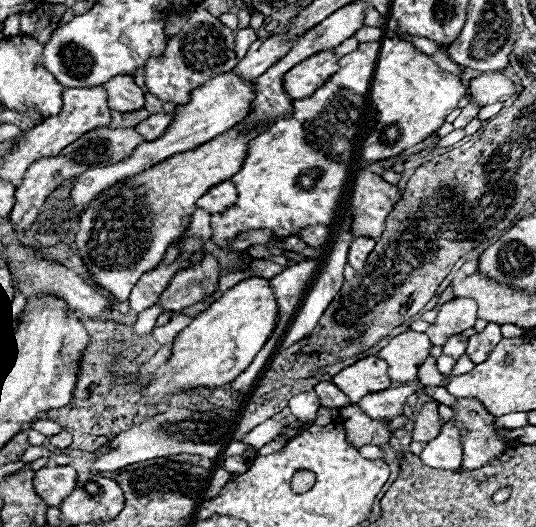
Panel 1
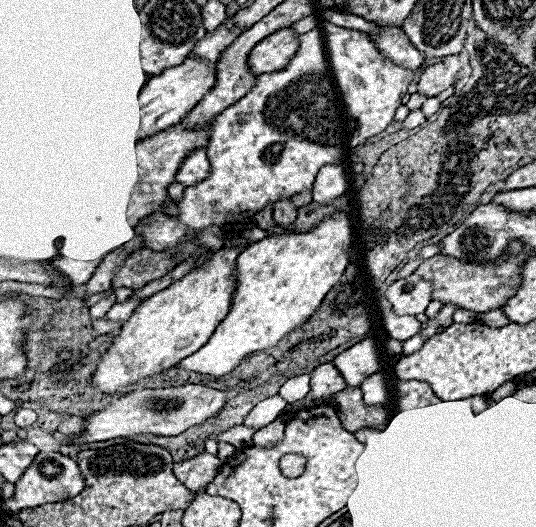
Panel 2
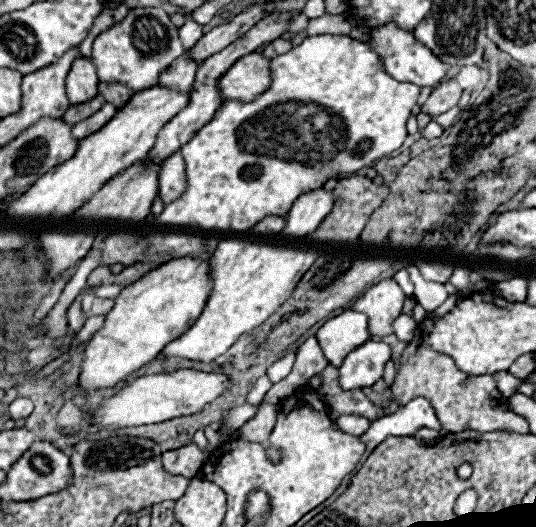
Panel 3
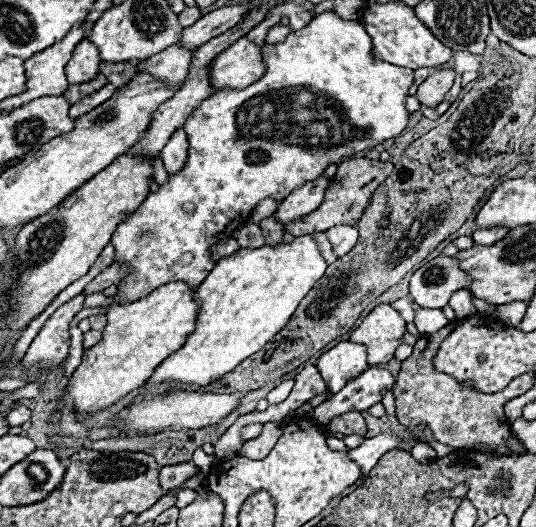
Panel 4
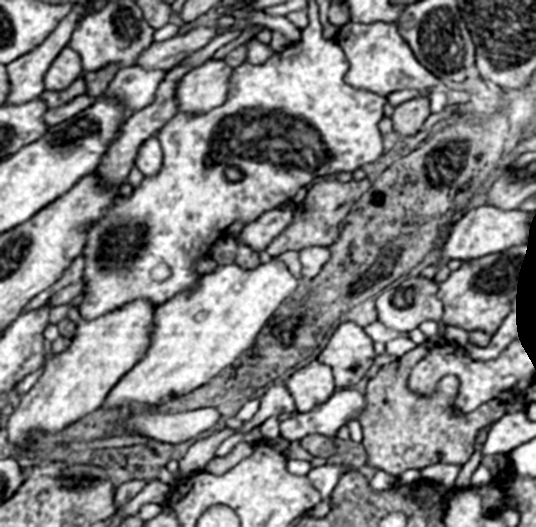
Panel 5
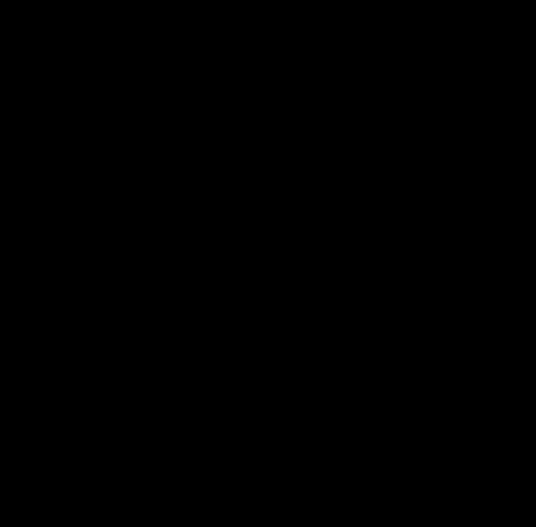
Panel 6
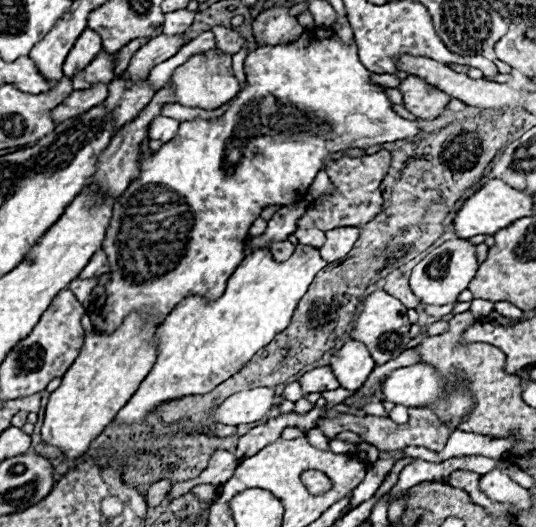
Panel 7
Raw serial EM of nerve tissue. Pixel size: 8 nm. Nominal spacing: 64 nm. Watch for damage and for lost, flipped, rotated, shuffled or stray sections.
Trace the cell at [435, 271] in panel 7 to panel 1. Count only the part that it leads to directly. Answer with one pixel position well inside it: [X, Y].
[461, 314]

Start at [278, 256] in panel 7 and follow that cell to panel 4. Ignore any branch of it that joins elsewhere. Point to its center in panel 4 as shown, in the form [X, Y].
[273, 231]

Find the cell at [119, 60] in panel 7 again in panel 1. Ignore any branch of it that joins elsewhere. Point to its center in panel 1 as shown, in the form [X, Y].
[156, 107]

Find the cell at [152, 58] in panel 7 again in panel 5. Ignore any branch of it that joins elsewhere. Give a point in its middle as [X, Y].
[164, 55]

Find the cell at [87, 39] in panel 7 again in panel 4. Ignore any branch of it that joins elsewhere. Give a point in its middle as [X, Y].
[84, 65]

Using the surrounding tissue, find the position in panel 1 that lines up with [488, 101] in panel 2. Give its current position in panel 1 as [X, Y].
[534, 115]

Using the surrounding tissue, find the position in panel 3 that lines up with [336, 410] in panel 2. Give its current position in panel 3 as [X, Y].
[317, 392]

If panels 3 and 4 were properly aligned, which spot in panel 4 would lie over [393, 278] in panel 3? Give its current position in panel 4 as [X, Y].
[390, 308]

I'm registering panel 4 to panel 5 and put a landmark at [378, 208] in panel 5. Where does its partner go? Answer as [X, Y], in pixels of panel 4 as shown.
[404, 184]

